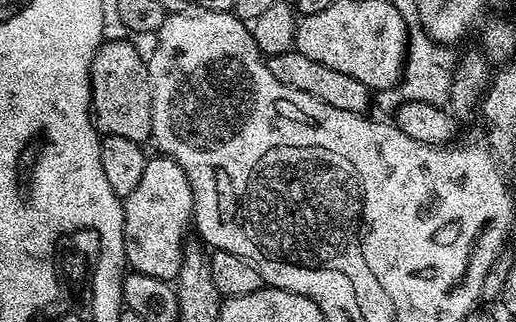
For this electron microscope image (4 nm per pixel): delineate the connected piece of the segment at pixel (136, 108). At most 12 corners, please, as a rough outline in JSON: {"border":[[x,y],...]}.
{"border":[[126,38],[103,41],[90,104],[103,135],[152,138],[152,84]]}

